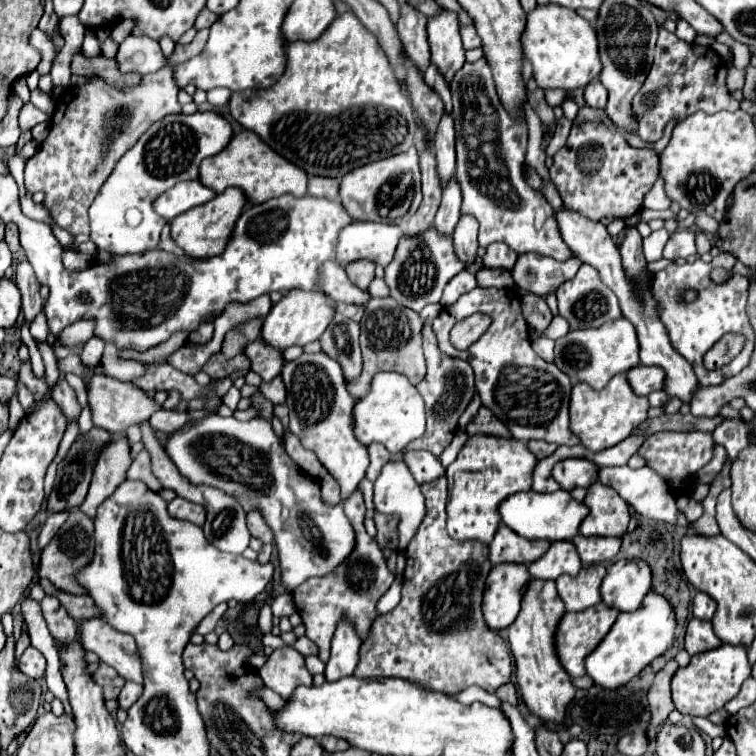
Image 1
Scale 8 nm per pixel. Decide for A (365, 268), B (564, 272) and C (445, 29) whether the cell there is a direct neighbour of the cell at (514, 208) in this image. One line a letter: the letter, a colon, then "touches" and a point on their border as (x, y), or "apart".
A: apart
B: touches (546, 256)
C: touches (454, 73)

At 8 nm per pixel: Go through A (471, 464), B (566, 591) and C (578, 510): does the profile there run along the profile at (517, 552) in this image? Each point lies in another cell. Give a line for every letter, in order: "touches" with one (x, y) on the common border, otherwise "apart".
A: touches (494, 534)
B: apart
C: touches (523, 536)

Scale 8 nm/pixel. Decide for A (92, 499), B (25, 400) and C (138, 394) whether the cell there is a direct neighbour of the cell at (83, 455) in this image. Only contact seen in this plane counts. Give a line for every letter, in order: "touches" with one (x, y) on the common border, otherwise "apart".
A: touches (92, 472)
B: apart
C: touches (105, 430)

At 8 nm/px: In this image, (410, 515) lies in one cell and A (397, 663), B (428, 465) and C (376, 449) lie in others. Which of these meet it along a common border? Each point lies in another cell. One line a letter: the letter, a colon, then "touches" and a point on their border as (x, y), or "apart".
A: touches (422, 517)
B: touches (408, 470)
C: touches (382, 469)

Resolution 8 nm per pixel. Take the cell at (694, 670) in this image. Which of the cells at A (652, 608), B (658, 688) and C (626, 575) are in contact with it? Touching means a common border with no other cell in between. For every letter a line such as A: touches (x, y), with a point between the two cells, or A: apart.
A: apart
B: touches (671, 688)
C: apart

